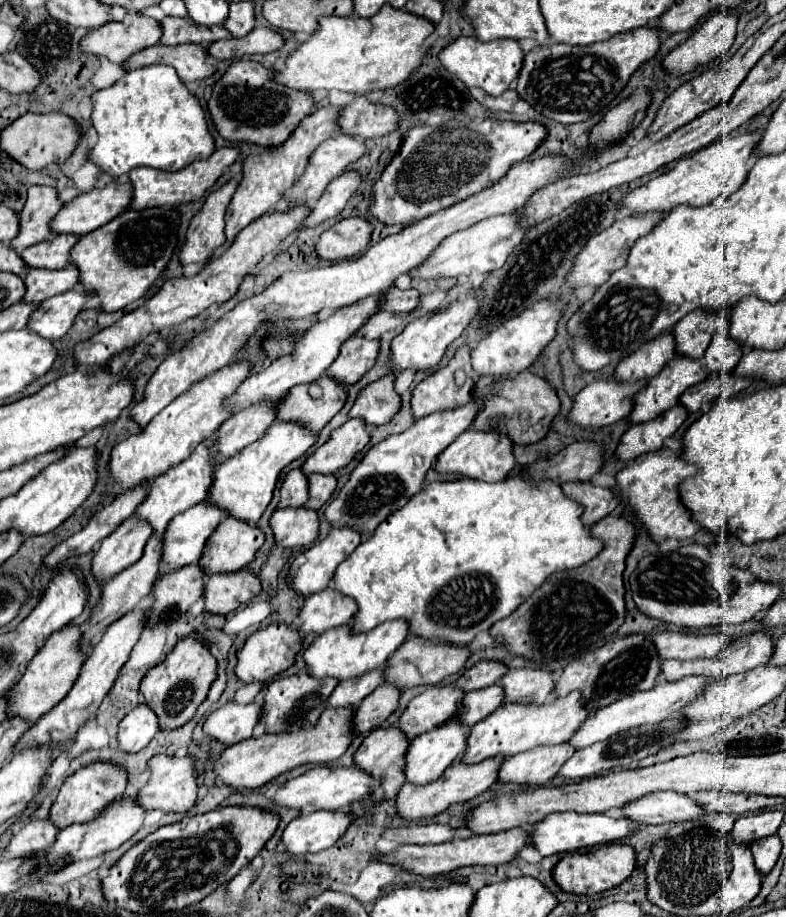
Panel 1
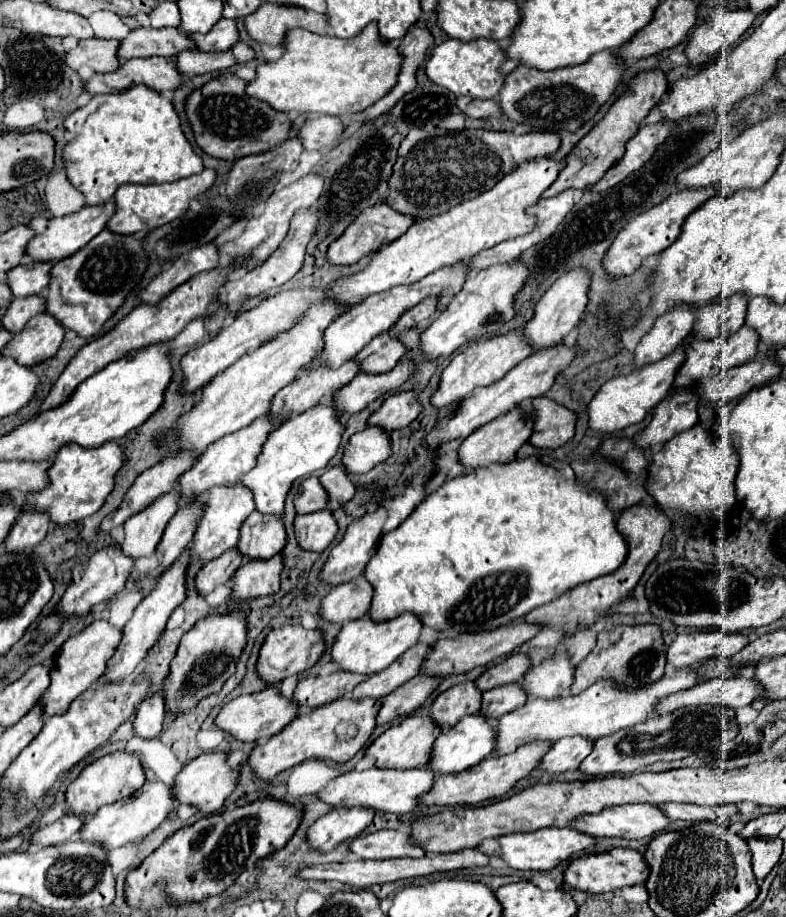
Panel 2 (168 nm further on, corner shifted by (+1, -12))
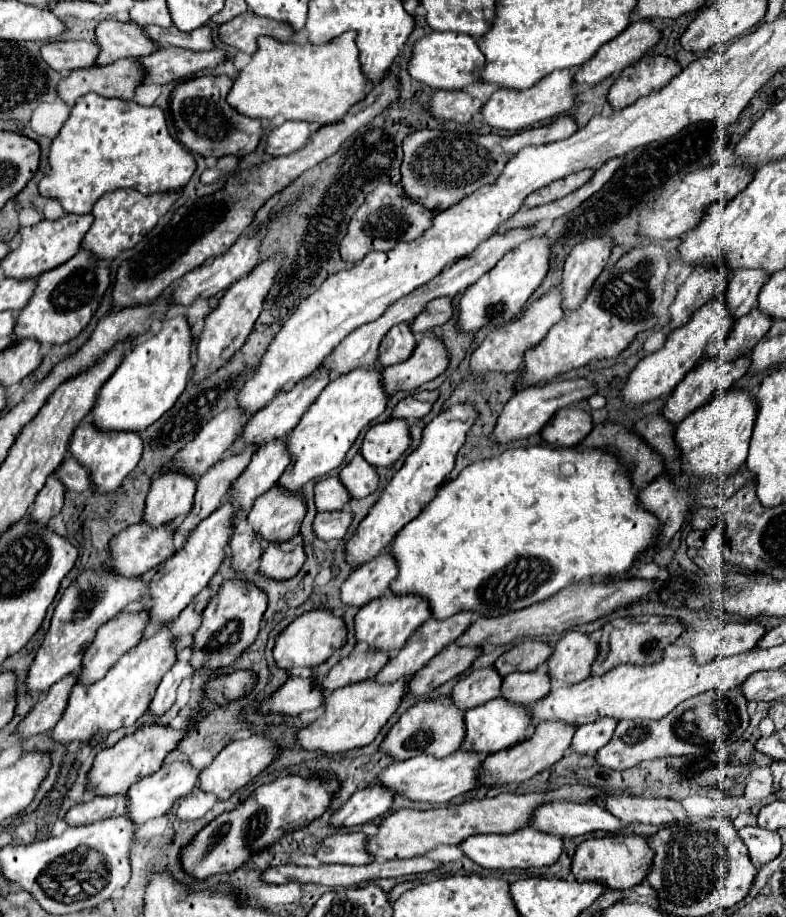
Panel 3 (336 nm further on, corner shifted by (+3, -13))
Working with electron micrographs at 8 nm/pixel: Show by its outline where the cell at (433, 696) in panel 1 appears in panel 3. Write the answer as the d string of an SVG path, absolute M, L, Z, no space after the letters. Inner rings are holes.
M494 668L474 670L470 676L458 680L450 698L460 710L470 710L482 706L484 702L500 696L502 676L494 674Z

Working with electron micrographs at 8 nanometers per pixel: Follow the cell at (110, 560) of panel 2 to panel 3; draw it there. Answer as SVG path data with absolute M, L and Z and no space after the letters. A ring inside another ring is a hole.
M140 522L140 524L126 528L124 532L120 532L118 536L110 540L110 558L104 562L106 566L104 570L114 570L114 574L128 576L128 578L144 576L148 570L164 564L174 554L172 534L174 534L174 528L170 528L170 524L152 530L144 522Z

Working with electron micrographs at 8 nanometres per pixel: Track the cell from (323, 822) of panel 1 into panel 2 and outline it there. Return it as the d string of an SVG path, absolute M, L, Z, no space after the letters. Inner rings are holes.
M332 809L308 829L308 845L318 851L332 851L338 843L358 837L372 819L372 809Z

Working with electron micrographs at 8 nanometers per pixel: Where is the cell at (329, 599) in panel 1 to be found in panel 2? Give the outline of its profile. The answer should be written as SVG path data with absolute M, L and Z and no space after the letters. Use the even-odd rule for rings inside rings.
M364 575L354 581L334 585L330 593L322 599L320 615L330 623L346 623L368 615L368 605L372 599L372 585L364 581Z

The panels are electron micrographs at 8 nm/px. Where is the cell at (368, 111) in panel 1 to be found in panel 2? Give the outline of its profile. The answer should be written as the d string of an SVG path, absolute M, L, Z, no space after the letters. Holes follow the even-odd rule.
M320 115L320 117L308 117L304 125L298 129L298 139L302 141L304 149L322 149L322 147L334 147L342 139L342 119L332 115Z

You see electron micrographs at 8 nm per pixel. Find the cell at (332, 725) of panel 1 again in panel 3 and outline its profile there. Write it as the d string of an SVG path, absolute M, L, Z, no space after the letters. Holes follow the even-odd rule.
M358 682L358 686L342 686L324 698L324 714L306 728L300 728L296 746L302 750L320 750L324 754L340 754L370 744L388 718L396 712L406 682L394 682L394 686L378 686L376 682Z

